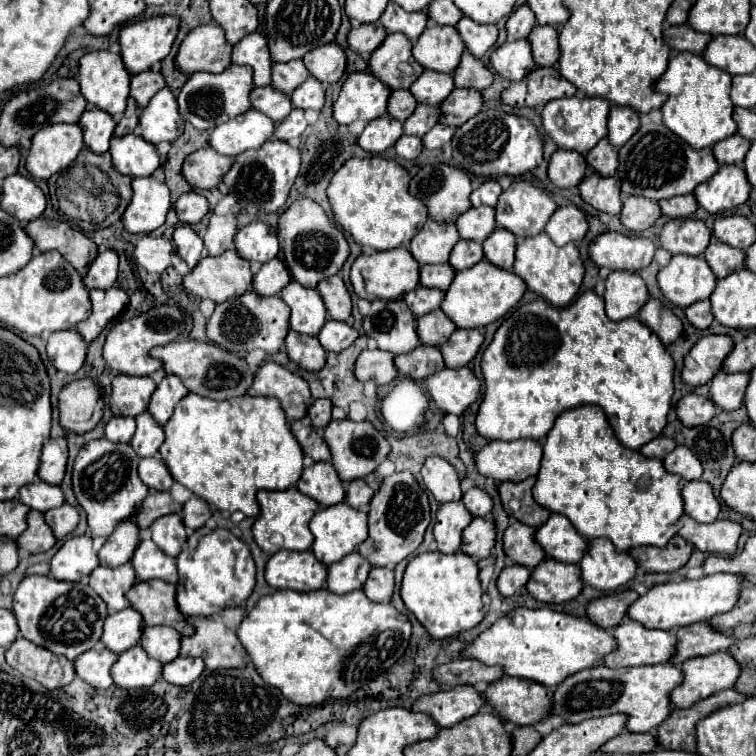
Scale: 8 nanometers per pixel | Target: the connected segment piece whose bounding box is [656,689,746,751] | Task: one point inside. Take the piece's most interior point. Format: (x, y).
(677, 732)

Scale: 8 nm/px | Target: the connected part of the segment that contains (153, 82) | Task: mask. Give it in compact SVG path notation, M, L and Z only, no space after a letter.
M144 71L138 75L132 75L132 89L130 95L138 101L138 107L144 109L148 101L164 87L164 75L156 71Z

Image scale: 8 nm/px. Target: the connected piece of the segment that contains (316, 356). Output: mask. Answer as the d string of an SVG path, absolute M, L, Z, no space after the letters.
M288 333L286 335L286 353L292 361L296 361L302 369L320 371L326 361L326 351L316 337L304 337L304 333Z

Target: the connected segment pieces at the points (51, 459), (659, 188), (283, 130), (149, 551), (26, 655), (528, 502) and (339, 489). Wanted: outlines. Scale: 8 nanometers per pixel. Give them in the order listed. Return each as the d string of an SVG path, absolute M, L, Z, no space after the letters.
M48 439L42 449L42 463L38 469L38 477L42 477L48 483L62 483L66 473L66 461L68 461L68 439Z
M642 125L638 133L620 147L620 165L618 177L622 179L622 197L640 195L652 201L670 199L676 195L686 195L696 189L702 181L712 177L718 171L718 161L714 159L712 149L692 149L686 141L680 141L664 125Z
M292 109L292 113L276 125L274 137L282 139L282 141L292 141L292 139L300 139L300 135L304 133L304 129L308 127L306 119L304 119L304 109Z
M149 529L141 530L139 537L140 545L132 557L136 579L150 581L158 577L168 583L176 583L176 559L160 551L160 547L152 541Z
M18 637L8 647L6 661L22 675L42 683L46 689L60 689L68 685L76 675L74 663L70 659L38 647L24 637Z
M528 477L520 483L510 483L510 481L500 483L498 489L500 489L502 505L508 515L512 515L518 521L524 521L526 525L540 527L544 525L544 521L548 521L552 511L548 511L546 507L534 501L532 497L534 483L536 483L536 477Z
M320 461L320 463L314 463L312 467L306 467L296 487L304 495L318 501L320 507L330 507L330 505L342 503L346 497L342 481L330 461L328 463Z

